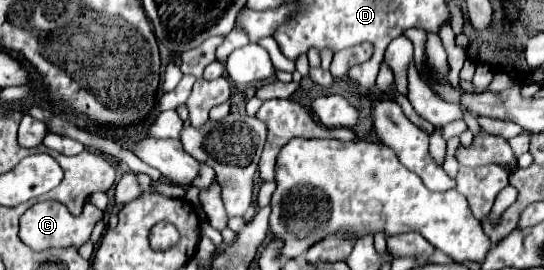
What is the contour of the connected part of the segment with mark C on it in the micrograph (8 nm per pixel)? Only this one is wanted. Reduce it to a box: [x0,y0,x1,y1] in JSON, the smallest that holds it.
[19,201,103,251]

